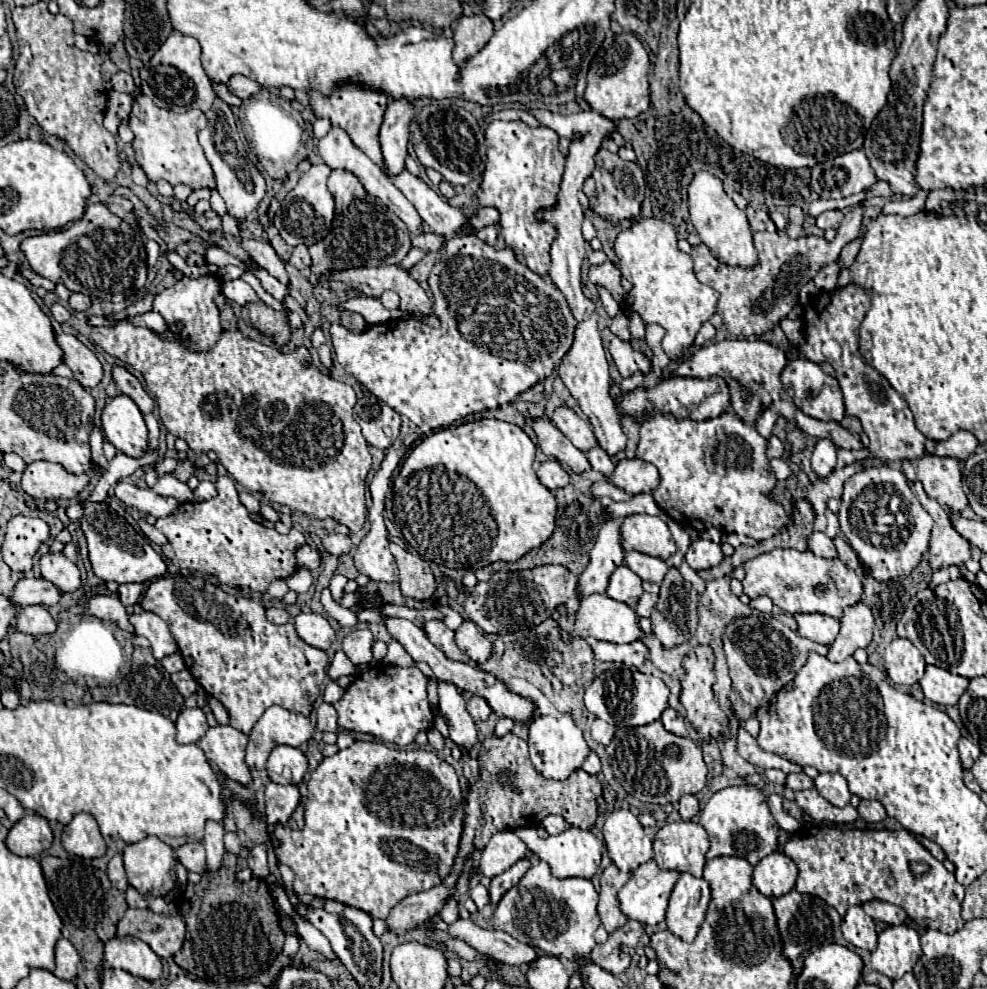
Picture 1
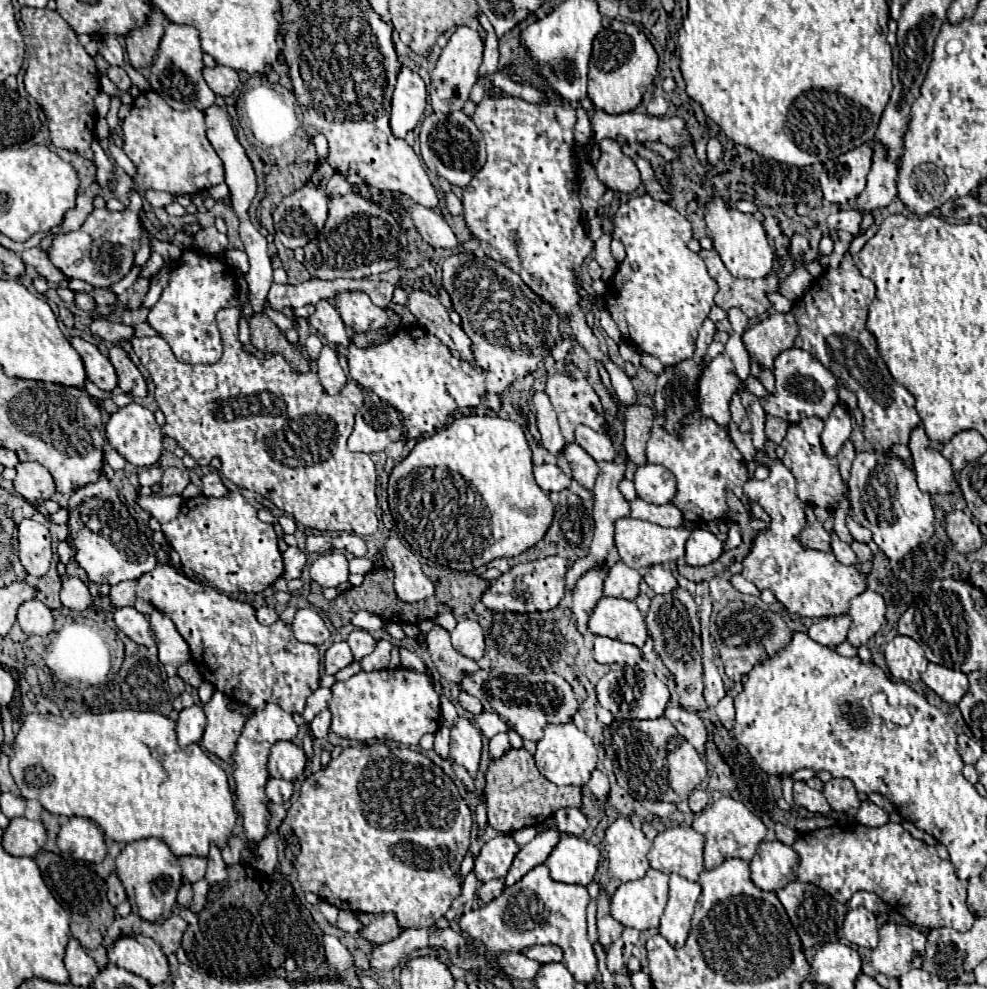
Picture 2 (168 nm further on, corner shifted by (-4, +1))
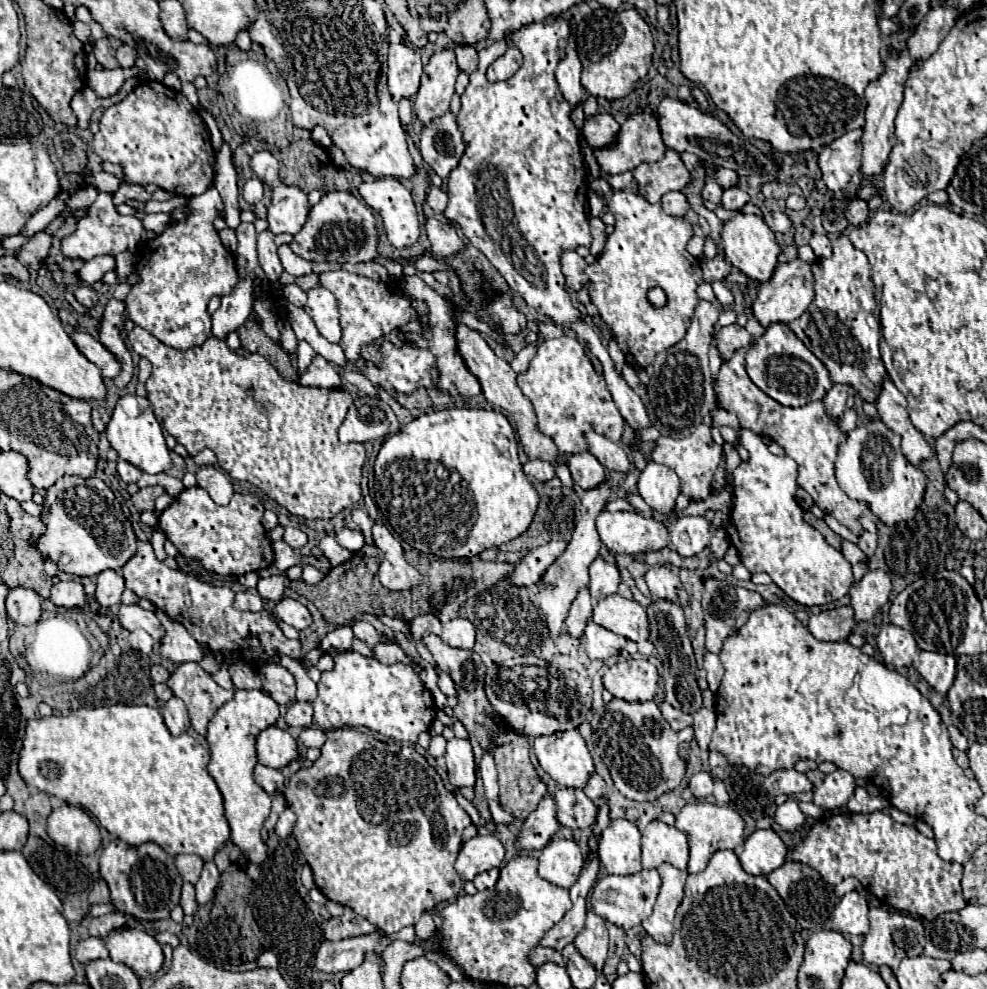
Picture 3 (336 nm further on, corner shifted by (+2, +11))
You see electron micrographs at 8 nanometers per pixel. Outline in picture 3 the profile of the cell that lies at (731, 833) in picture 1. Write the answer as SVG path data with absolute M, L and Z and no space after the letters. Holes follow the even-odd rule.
M689 803L681 809L681 813L677 815L675 827L683 833L689 835L689 865L687 865L687 873L701 873L711 855L719 849L735 849L737 845L743 843L743 819L737 811L729 809L729 807L719 807L713 803Z

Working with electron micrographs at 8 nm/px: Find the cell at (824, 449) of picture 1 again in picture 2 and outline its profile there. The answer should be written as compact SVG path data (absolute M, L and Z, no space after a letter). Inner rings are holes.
M839 403L831 411L829 419L825 421L825 429L821 433L821 443L823 443L825 455L837 457L837 453L841 451L841 447L849 439L849 435L851 435L851 415L849 415L847 407Z

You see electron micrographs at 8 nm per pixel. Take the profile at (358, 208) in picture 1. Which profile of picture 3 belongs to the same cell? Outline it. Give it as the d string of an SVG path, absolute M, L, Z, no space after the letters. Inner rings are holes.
M333 191L325 193L317 205L311 207L303 229L293 235L289 245L295 255L309 259L309 261L383 261L377 253L377 229L373 211L357 197L347 191Z

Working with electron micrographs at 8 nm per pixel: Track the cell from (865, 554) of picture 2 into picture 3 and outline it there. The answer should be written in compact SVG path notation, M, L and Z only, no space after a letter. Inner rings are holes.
M863 533L863 535L859 537L859 549L861 549L867 557L871 557L871 555L875 553L875 549L877 549L877 535L875 535L875 533Z

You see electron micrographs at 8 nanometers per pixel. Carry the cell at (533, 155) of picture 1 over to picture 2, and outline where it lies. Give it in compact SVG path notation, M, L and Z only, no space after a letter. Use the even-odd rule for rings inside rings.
M549 95L547 105L529 105L517 97L487 97L477 105L473 121L485 137L487 161L463 193L463 215L469 231L481 239L487 257L517 271L559 315L573 315L569 321L579 345L589 357L605 365L621 403L635 403L629 377L599 351L597 337L577 307L575 273L591 253L593 241L583 227L579 181L571 161L575 143L573 111L563 111L557 95Z

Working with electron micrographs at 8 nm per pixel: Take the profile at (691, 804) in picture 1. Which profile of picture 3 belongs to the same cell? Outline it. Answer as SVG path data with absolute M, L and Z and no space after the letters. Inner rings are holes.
M705 771L693 775L691 781L689 781L689 789L691 789L691 793L697 799L705 799L707 795L713 793L713 779L711 779L711 775L705 773Z

